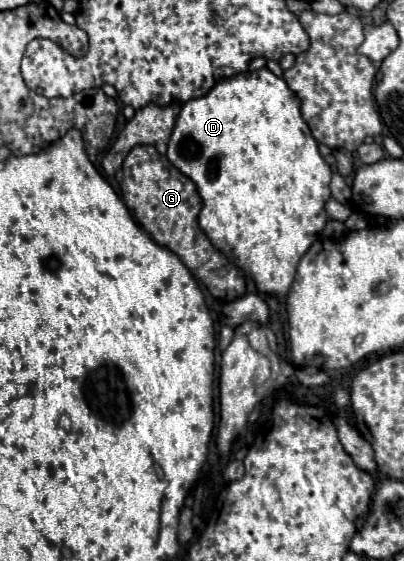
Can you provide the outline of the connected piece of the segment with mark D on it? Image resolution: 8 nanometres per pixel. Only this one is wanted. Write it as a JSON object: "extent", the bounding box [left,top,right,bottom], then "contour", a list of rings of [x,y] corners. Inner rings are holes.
{"extent":[167,67,331,295],"contour":[[[263,67],[259,71],[247,71],[247,73],[239,73],[231,79],[223,79],[207,95],[187,101],[175,121],[175,127],[173,127],[173,133],[169,139],[169,147],[167,147],[167,159],[197,185],[197,191],[203,201],[203,207],[199,213],[199,227],[207,233],[207,237],[213,241],[213,245],[217,245],[217,249],[221,249],[229,257],[229,261],[233,261],[233,265],[241,267],[243,273],[253,277],[259,291],[287,295],[287,291],[294,281],[299,259],[305,255],[309,245],[319,237],[321,229],[327,223],[325,201],[331,197],[331,189],[329,189],[331,169],[325,163],[325,159],[321,157],[321,153],[317,149],[317,141],[313,139],[309,125],[301,117],[301,99],[287,87],[287,83],[281,77],[277,77],[275,73],[271,73],[267,67]]]}

